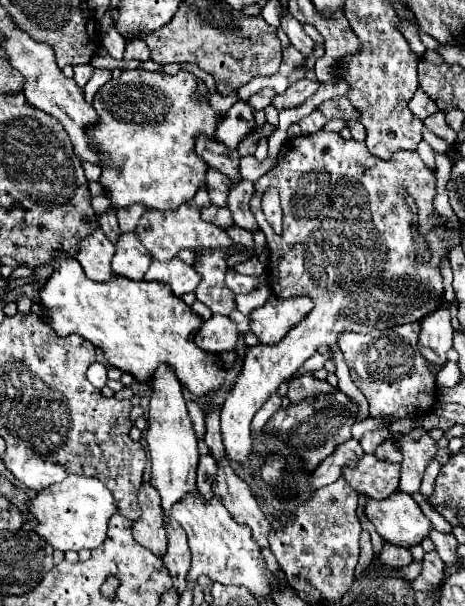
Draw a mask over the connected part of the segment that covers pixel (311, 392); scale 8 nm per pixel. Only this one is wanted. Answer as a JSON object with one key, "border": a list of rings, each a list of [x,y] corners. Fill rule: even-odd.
{"border":[[[308,375],[308,377],[294,379],[290,383],[290,395],[288,395],[288,399],[292,403],[298,403],[304,397],[316,397],[320,393],[332,393],[332,391],[334,391],[334,387],[330,387],[326,381],[318,381],[318,379],[314,379],[314,377]]]}

